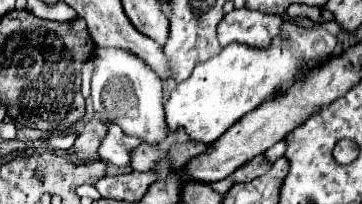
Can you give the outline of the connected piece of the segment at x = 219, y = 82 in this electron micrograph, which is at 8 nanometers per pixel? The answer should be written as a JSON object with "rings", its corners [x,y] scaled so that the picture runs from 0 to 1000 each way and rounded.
{"rings":[[[779,103],[773,172],[762,172],[729,240],[680,230],[674,211],[635,211],[608,250],[608,270],[536,328],[530,368],[475,446],[453,515],[459,603],[470,642],[508,623],[530,681],[591,701],[657,583],[702,544],[735,485],[751,485],[779,426],[796,426],[829,358],[834,309],[912,279],[928,221],[934,191],[912,172],[890,113],[840,132],[807,103]]]}

